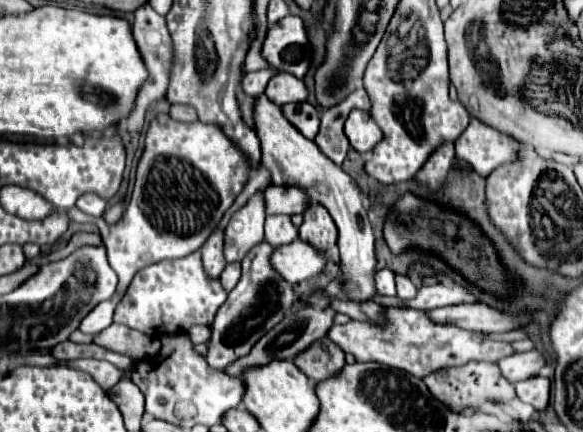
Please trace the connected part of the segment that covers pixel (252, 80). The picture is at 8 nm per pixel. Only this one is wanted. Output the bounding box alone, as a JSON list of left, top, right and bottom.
[242,67,276,97]

